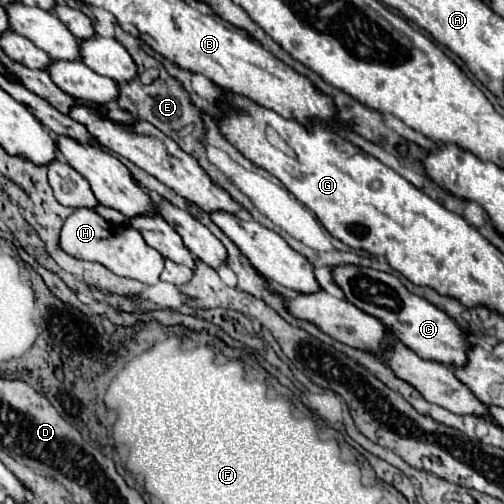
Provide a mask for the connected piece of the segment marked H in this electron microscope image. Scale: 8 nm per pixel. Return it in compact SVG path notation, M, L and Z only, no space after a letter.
M90 208L74 210L74 214L64 222L60 232L60 246L74 258L100 262L114 274L134 278L144 284L156 284L164 268L164 256L156 248L150 248L136 228L110 224Z

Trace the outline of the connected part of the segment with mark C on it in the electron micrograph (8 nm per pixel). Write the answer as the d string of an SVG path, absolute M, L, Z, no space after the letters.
M338 266L334 268L332 276L336 284L344 290L346 300L350 300L360 310L384 322L392 330L392 334L410 350L414 350L418 356L446 366L466 364L466 348L470 348L470 342L466 340L468 332L462 326L458 326L438 306L434 306L422 296L408 292L396 276L388 272L378 272L374 268L362 268L362 266Z

